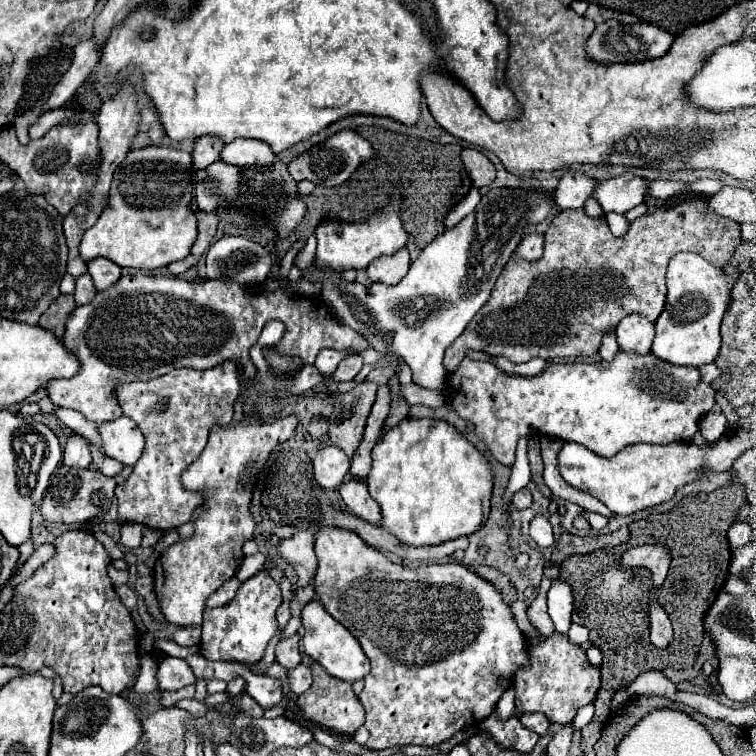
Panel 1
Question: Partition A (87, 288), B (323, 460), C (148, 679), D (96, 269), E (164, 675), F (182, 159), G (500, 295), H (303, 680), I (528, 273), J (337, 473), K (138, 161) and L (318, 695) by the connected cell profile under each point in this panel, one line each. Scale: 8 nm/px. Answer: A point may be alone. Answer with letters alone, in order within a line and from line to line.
A
B J
C
D
E
F K
G I
H
L

